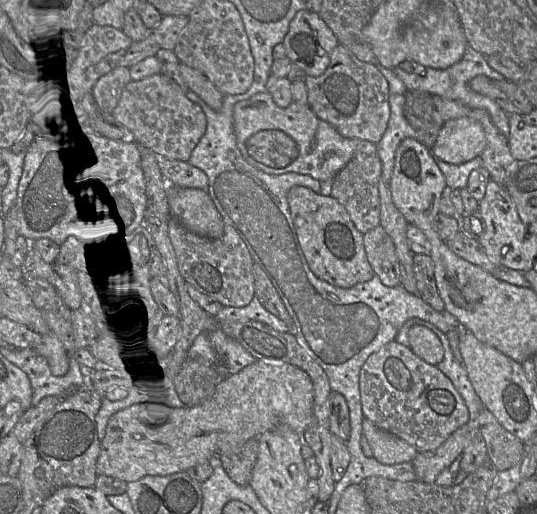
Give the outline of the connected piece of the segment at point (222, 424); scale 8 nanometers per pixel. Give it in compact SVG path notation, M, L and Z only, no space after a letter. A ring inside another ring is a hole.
M256 360L239 372L227 375L217 386L212 397L200 405L167 406L160 403L141 403L115 413L109 420L106 435L96 462L98 475L106 475L127 483L148 475L167 476L186 472L196 464L207 462L212 455L223 454L250 438L257 438L278 425L285 425L302 433L312 417L314 390L309 375L288 363Z

